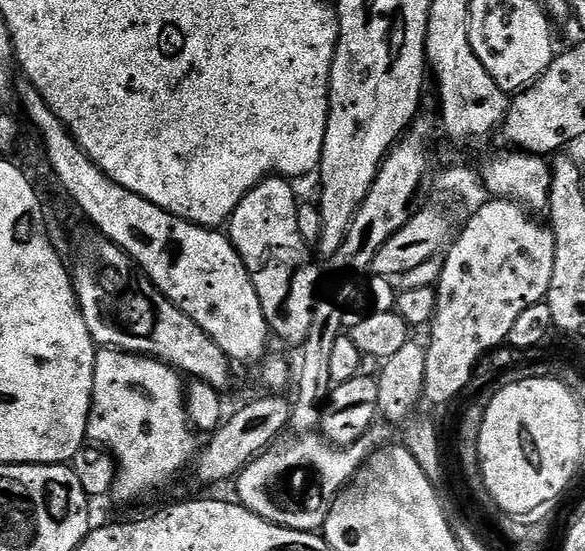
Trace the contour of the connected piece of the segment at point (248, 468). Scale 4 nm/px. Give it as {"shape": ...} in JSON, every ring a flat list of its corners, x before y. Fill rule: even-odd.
{"shape":[[374,427,364,433,358,441,344,447,332,445,331,442,325,440,324,436,318,435,316,432,305,436,294,436,290,440,286,445,278,444,276,447,265,449,245,466,235,481,237,484,235,497,246,509,267,519,273,525,287,527,291,531,317,533,325,528,325,520,331,511,333,500,353,480,353,476,361,470,365,460,373,454,373,450,386,444,387,438,380,427]]}

